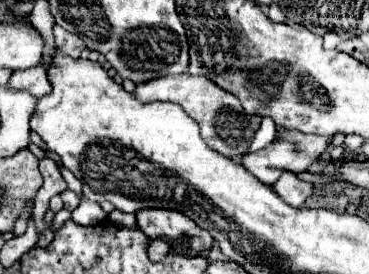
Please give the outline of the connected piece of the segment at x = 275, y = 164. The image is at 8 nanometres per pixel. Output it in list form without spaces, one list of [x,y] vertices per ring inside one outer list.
[[[282,130],[282,138],[274,140],[270,146],[258,150],[258,152],[248,152],[242,158],[242,166],[250,168],[250,174],[254,174],[262,184],[272,186],[276,182],[278,176],[282,176],[282,172],[306,172],[306,166],[310,166],[310,162],[314,158],[320,158],[326,148],[330,146],[332,138],[324,138],[324,136],[312,136],[312,134],[304,134],[304,132],[296,132],[296,130]]]

